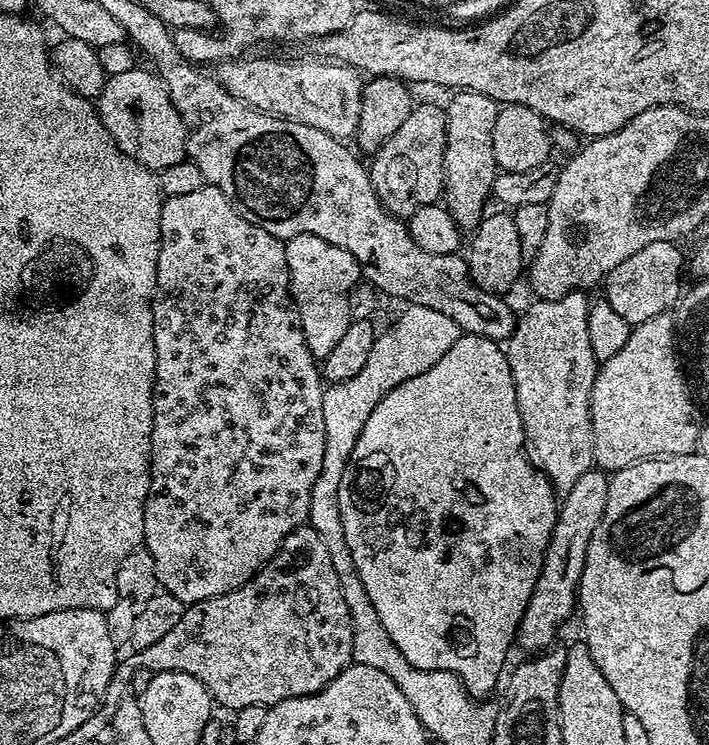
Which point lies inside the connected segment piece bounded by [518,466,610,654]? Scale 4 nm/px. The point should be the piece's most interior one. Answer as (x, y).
(555, 597)

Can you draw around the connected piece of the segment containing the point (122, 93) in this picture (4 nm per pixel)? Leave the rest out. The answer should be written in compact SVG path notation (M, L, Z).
M137 66L126 70L126 74L107 77L98 97L98 115L110 138L127 156L146 166L154 174L163 168L185 163L188 150L188 129L184 127L164 81L155 71Z

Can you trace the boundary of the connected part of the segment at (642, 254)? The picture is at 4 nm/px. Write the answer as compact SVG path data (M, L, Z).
M671 240L650 242L650 246L642 246L638 254L630 254L626 262L614 266L614 270L604 277L603 299L608 300L628 324L641 324L646 318L654 318L654 314L662 314L673 307L671 304L680 296L680 275L686 272L686 256L680 253L680 246Z

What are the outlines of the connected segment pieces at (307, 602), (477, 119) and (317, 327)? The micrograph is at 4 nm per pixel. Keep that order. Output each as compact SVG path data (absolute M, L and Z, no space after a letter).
M301 526L295 528L284 539L278 551L242 586L238 586L226 594L218 594L214 598L206 598L202 602L187 605L182 618L178 618L177 624L159 642L154 642L154 646L146 646L135 653L134 664L135 666L146 666L146 670L150 670L153 674L158 672L185 672L194 678L198 678L198 682L202 682L202 686L206 686L206 690L219 707L221 704L224 708L237 710L258 704L271 706L286 698L309 696L318 690L322 690L330 682L334 682L334 678L338 678L338 674L342 674L342 670L353 663L351 638L351 615L347 612L346 601L342 596L342 588L339 586L338 577L334 572L329 551L326 550L325 543L322 542L322 538L319 537L315 529L309 526Z
M456 90L451 96L452 101L446 104L442 200L460 229L475 230L486 215L492 186L498 175L494 158L494 118L500 112L501 105L494 98L477 92Z
M298 234L285 243L286 262L288 263L288 280L292 284L292 303L296 305L296 313L300 315L302 334L306 338L306 346L317 361L323 362L326 354L334 350L334 345L341 340L342 334L352 325L350 314L350 294L361 279L360 267L354 258L342 246L330 246L330 242L322 242L314 234Z

